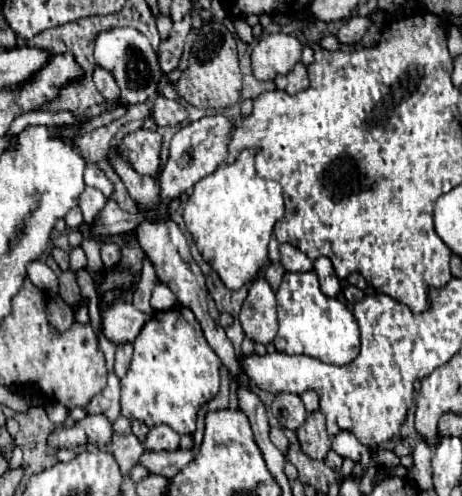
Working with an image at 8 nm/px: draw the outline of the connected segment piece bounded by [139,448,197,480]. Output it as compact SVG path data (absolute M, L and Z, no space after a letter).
M189 448L189 450L175 450L175 452L143 452L141 456L141 464L151 472L151 474L159 474L165 478L173 478L177 472L181 472L193 458L195 458L197 450Z

